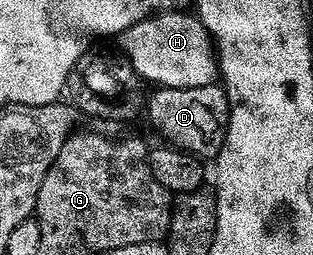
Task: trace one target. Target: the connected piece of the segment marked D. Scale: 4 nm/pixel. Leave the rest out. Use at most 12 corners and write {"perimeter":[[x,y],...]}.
{"perimeter":[[221,85],[153,91],[144,114],[169,145],[215,159],[230,101]]}

